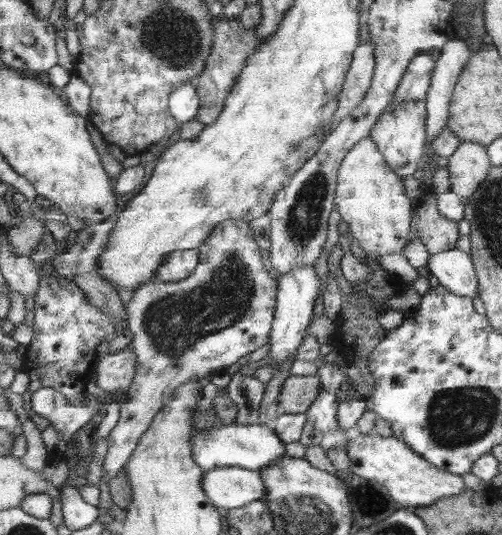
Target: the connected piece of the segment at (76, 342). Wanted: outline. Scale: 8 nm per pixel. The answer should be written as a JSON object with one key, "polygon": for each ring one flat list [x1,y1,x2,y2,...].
{"polygon":[[49,271,41,273,40,287,34,301,32,326,35,335,23,359,31,378,25,409,39,431,45,431,45,427,51,427,52,423,32,408,33,394,41,388,53,388,60,391,69,403,83,405,87,397,85,393,91,393,89,376,93,364,98,361,97,347,107,335,116,332,116,325,107,312,91,303,75,283,74,277,56,275]]}

